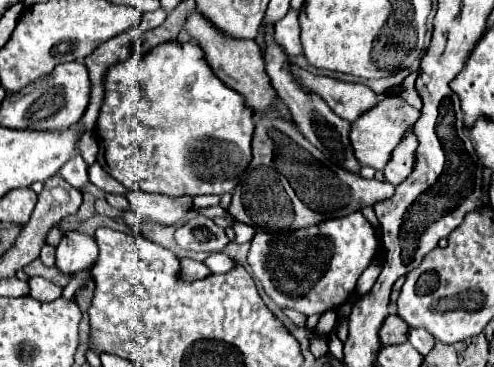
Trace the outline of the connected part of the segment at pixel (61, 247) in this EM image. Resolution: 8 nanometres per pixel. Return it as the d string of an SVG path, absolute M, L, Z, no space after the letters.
M66 232L56 248L56 268L64 274L78 274L90 268L96 256L98 246L94 238L80 232Z

